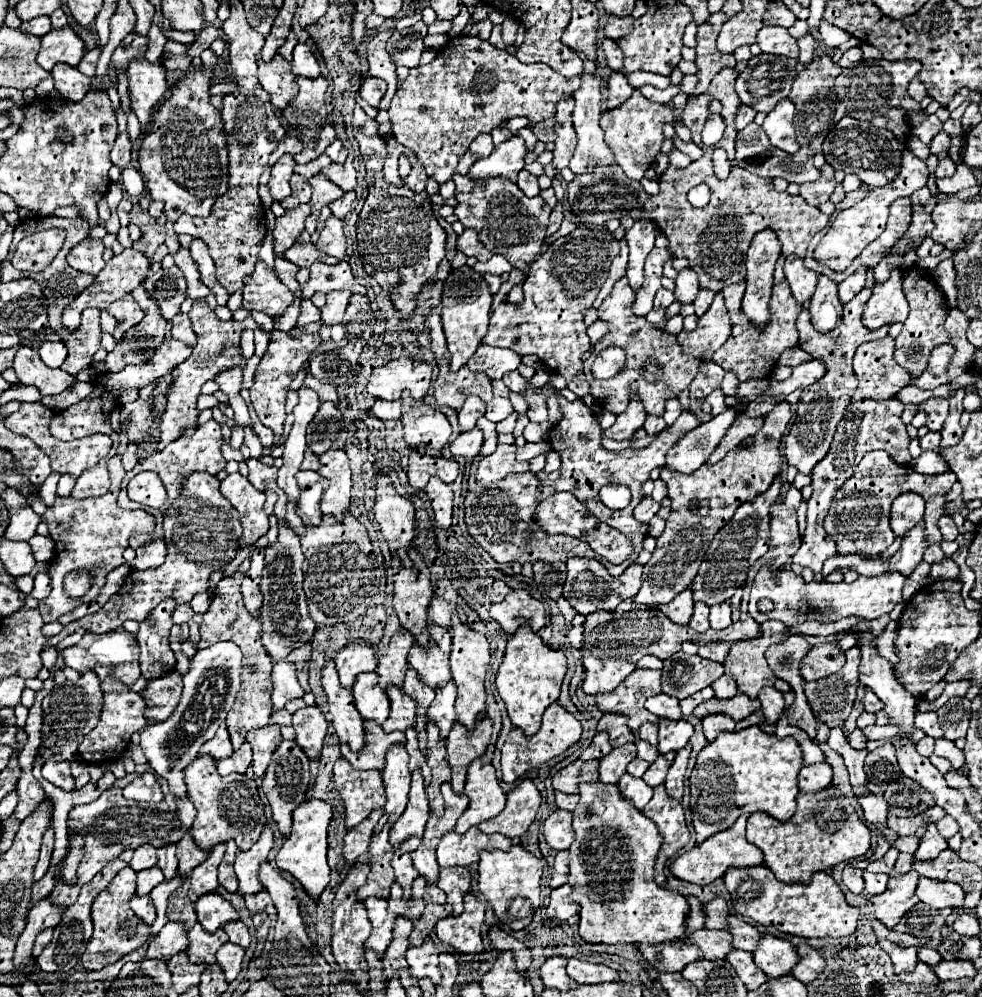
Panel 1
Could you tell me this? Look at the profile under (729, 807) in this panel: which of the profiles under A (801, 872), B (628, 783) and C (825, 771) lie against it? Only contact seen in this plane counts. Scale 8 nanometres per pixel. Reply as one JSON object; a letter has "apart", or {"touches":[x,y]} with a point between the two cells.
{"A":{"touches":[777,818]},"B":"apart","C":{"touches":[797,778]}}

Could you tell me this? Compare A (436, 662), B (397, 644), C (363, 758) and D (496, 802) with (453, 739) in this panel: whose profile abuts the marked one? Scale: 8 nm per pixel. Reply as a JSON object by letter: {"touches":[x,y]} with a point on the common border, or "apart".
{"A":"apart","B":"apart","C":"apart","D":{"touches":[466,773]}}

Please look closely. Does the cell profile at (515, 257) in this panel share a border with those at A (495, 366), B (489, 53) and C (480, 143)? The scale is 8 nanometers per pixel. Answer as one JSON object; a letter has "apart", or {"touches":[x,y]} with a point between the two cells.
{"A":"apart","B":{"touches":[458,162]},"C":{"touches":[473,153]}}

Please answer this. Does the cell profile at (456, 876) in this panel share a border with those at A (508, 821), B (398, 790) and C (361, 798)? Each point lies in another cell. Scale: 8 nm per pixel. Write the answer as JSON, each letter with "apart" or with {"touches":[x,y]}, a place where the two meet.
{"A":"apart","B":"apart","C":"apart"}

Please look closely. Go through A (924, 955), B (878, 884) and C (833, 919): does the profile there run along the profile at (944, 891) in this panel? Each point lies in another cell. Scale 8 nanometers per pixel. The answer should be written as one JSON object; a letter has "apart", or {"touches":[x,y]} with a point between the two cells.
{"A":"apart","B":"apart","C":"apart"}

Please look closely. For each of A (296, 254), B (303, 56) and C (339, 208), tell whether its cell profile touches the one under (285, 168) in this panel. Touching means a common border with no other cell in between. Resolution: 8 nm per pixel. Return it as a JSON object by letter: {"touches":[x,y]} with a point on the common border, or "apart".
{"A":"apart","B":"apart","C":"apart"}

